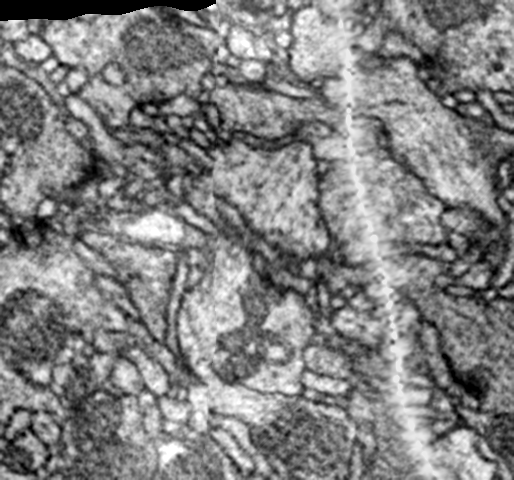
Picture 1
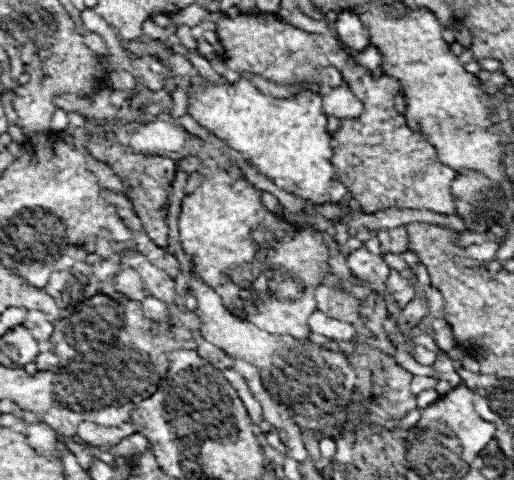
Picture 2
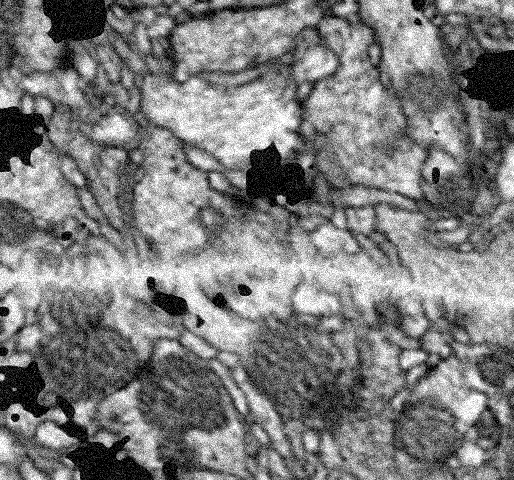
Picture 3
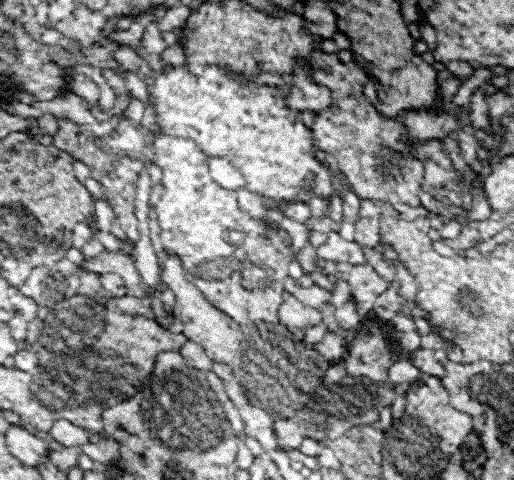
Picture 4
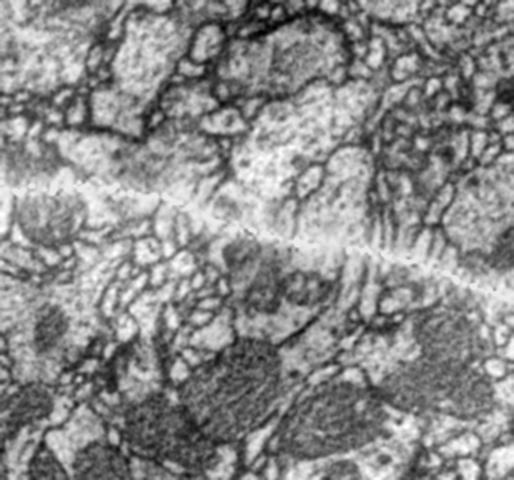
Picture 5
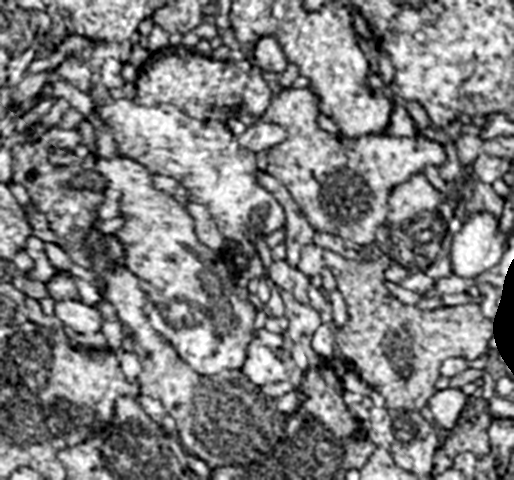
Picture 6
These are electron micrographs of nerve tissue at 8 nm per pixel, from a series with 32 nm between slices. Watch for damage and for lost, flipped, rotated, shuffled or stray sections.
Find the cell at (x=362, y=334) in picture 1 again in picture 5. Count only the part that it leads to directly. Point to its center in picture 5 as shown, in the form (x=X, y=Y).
(x=182, y=263)

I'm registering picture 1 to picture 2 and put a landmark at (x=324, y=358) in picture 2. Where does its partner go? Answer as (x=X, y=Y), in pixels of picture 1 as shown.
(x=321, y=411)

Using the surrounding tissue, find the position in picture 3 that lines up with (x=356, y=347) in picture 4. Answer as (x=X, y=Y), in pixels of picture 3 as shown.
(x=370, y=334)

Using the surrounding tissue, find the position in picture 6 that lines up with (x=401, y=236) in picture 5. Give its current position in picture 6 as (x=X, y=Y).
(x=80, y=248)

